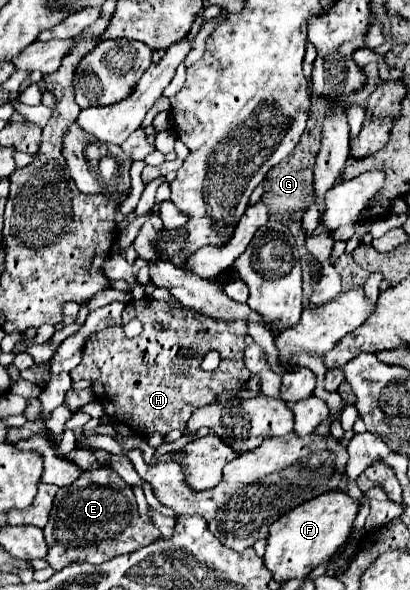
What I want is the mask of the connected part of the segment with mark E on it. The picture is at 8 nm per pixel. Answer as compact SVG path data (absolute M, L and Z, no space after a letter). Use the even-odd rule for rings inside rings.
M110 467L84 471L72 485L58 489L48 525L42 531L50 545L46 561L54 571L82 561L98 565L160 539L160 531L142 521L130 485L126 485Z

